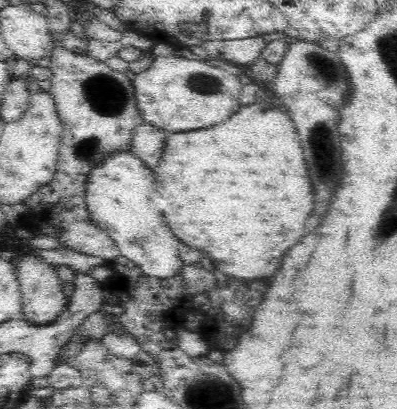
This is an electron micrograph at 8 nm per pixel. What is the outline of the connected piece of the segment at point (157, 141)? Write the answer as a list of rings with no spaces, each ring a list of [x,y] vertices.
[[[143,123],[143,125],[139,125],[139,129],[134,129],[130,143],[131,151],[141,161],[145,161],[151,169],[154,169],[161,159],[165,139],[167,139],[167,135],[161,129],[157,129],[149,123]]]

